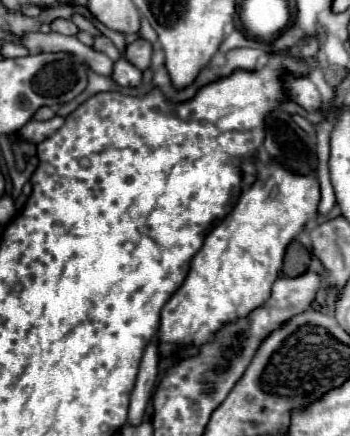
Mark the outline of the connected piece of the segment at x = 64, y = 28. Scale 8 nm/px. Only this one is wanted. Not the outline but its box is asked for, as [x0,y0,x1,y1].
[50,20,78,36]

